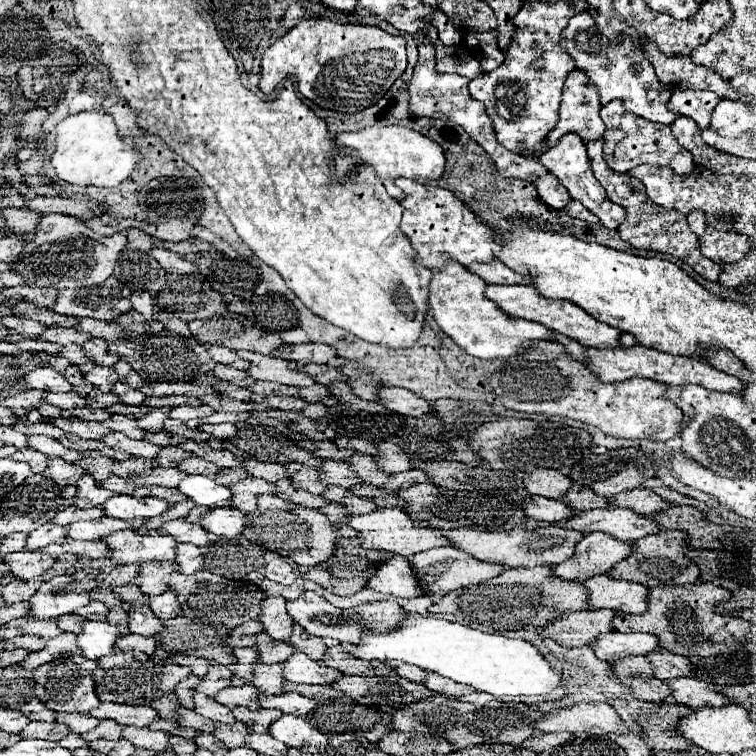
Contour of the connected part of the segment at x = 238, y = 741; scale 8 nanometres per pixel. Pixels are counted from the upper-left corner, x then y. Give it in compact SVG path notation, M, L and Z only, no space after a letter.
M216 723L216 731L214 735L228 747L228 749L234 749L234 747L242 747L246 745L246 735L250 733L250 729L244 725L244 723L234 723L234 725L220 725Z

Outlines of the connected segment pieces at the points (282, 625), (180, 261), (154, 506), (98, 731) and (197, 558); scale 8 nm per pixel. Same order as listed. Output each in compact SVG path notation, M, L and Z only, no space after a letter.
M268 597L262 603L262 613L258 617L266 627L266 633L278 641L288 641L294 627L294 621L290 621L290 615L286 613L286 603L284 597Z
M154 247L152 249L152 257L164 267L166 273L176 273L176 275L184 275L184 273L194 273L196 271L196 265L186 261L184 257L180 257L178 253L174 251L168 251L168 249L158 249Z
M116 495L108 499L102 509L108 517L116 519L134 519L134 517L156 517L162 515L172 503L160 497L132 497L132 495Z
M102 721L96 729L88 731L84 735L84 739L86 737L90 737L90 741L94 741L94 739L118 739L120 733L122 733L122 725L118 725L114 721Z
M180 543L176 549L176 563L180 563L180 573L196 573L204 565L204 555L196 545Z

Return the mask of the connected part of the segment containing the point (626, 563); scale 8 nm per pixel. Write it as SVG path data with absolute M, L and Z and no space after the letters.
M662 529L662 533L642 537L634 541L636 551L614 565L612 577L616 579L626 579L626 581L636 581L646 587L660 587L660 585L686 585L686 583L696 583L700 577L698 565L686 557L688 551L688 535L682 531L668 531Z

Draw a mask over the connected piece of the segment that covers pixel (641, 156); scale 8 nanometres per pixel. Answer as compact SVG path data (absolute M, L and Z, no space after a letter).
M612 101L608 105L602 107L600 111L602 121L606 123L606 133L604 133L604 159L608 161L608 165L618 171L618 173L626 173L638 165L650 163L650 165L666 165L674 171L674 175L684 175L694 171L694 161L690 151L682 149L682 145L678 145L678 141L672 137L670 127L666 125L658 125L654 121L646 121L630 111L622 113L622 103Z

